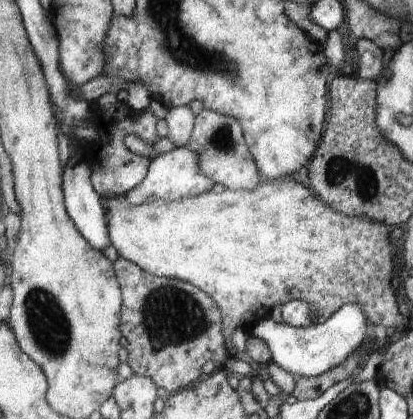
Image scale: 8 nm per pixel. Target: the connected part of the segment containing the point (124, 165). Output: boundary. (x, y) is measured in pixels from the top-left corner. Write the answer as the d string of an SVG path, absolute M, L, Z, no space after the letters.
M97 103L93 104L93 107L93 119L92 121L90 119L85 126L95 127L100 135L97 143L93 144L93 148L82 153L81 159L90 167L93 187L106 205L106 201L111 197L125 197L129 190L139 186L148 175L152 158L129 151L128 146L124 143L124 137L127 134L135 134L143 139L157 139L157 121L149 111L137 112L131 106L116 104L103 107Z

